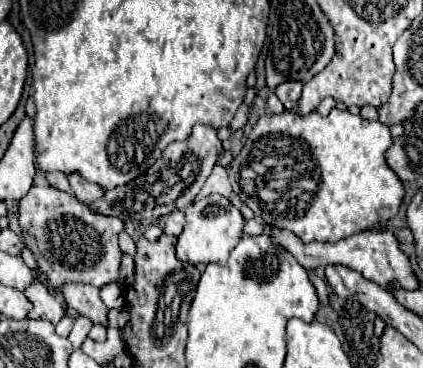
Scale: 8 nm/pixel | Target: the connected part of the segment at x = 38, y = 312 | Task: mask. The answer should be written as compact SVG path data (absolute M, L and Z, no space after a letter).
M33 269L33 283L25 289L25 295L33 303L33 311L29 313L29 319L47 319L53 325L57 325L59 319L65 315L65 307L63 307L63 313L61 313L63 303L59 303L47 291L47 287L39 281L39 275L37 275L35 269Z

